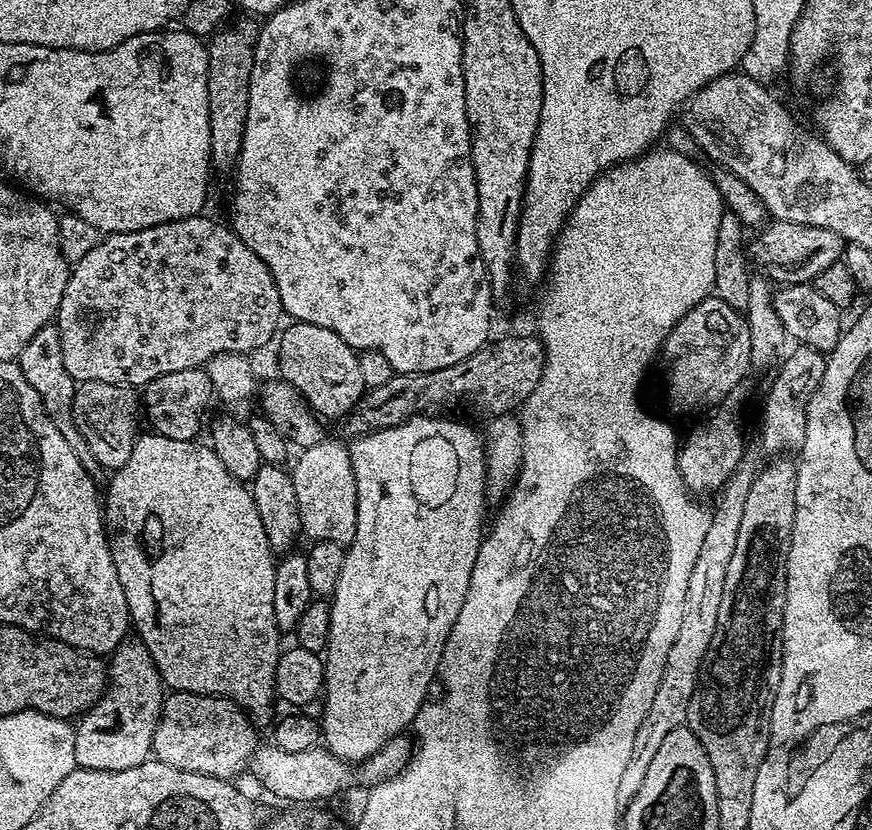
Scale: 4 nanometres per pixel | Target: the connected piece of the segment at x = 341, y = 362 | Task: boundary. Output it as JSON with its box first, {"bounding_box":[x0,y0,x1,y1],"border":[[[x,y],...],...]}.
{"bounding_box":[278,322,366,417],"border":[[[292,322],[289,325],[289,328],[285,327],[278,336],[279,375],[282,379],[299,390],[312,411],[321,417],[344,416],[352,407],[355,409],[366,393],[358,367],[360,357],[357,349],[342,342],[342,338],[334,334],[334,330],[326,330],[326,326],[299,322]]]}

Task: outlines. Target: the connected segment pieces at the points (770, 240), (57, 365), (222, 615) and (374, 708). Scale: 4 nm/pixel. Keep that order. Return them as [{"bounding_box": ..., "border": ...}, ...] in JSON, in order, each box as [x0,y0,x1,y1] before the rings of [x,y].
[{"bounding_box":[750,220,846,285],"border":[[[772,220],[757,234],[756,241],[753,244],[751,241],[750,256],[755,263],[757,260],[764,267],[762,269],[763,275],[777,285],[807,284],[815,281],[816,276],[822,274],[822,270],[826,270],[826,266],[837,263],[843,257],[845,247],[846,242],[838,234],[834,234],[834,230],[822,230],[818,226],[795,224],[794,222],[786,222],[785,220]]]},{"bounding_box":[18,323,101,473],"border":[[[55,323],[45,325],[34,334],[34,338],[30,338],[30,342],[26,342],[26,346],[22,346],[22,354],[18,358],[18,363],[26,382],[30,382],[30,386],[34,386],[34,390],[38,390],[38,398],[42,402],[46,414],[52,419],[54,426],[58,426],[62,438],[66,438],[66,442],[70,442],[70,450],[74,450],[74,454],[78,454],[78,458],[87,472],[99,473],[101,471],[100,463],[96,461],[94,454],[90,454],[90,446],[86,446],[82,434],[78,434],[72,421],[74,394],[78,382],[70,374],[70,370],[66,370],[66,362],[62,362],[62,338]]]},{"bounding_box":[102,434,282,729],"border":[[[155,434],[137,435],[134,450],[130,450],[130,458],[126,458],[126,466],[115,469],[111,473],[112,481],[108,484],[108,493],[102,496],[102,511],[107,535],[110,537],[114,566],[118,570],[118,582],[122,582],[122,590],[126,590],[126,602],[131,627],[135,635],[150,650],[150,658],[154,658],[154,666],[160,672],[165,685],[174,692],[190,694],[206,694],[207,696],[224,696],[227,700],[239,704],[252,717],[257,729],[264,727],[273,719],[272,700],[276,695],[276,667],[282,651],[282,633],[274,618],[274,574],[278,563],[270,542],[266,538],[266,530],[262,527],[262,518],[258,518],[258,506],[254,506],[251,491],[222,466],[218,454],[207,443],[200,444],[196,440],[175,440]]]},{"bounding_box":[322,414,490,762],"border":[[[444,414],[412,415],[399,425],[365,431],[365,436],[360,436],[353,444],[347,445],[358,490],[358,522],[354,538],[346,546],[342,574],[338,574],[338,582],[330,593],[330,630],[326,651],[322,656],[324,661],[322,744],[335,756],[349,762],[370,758],[375,752],[382,750],[382,746],[386,746],[390,738],[407,733],[415,725],[416,716],[429,699],[428,687],[431,686],[432,680],[434,684],[437,679],[442,650],[446,646],[446,638],[450,638],[454,618],[458,618],[458,610],[462,610],[462,602],[466,602],[466,590],[470,590],[470,574],[474,574],[474,561],[478,558],[480,543],[484,541],[486,535],[484,507],[489,507],[490,504],[484,453],[486,441],[483,435],[479,431],[475,432],[470,425],[463,424],[460,420],[447,420],[440,415]]]}]

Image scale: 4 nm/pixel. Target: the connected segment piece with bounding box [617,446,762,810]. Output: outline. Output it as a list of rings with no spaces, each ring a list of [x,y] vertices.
[[[745,447],[742,458],[724,483],[716,508],[711,511],[710,530],[706,530],[706,538],[698,549],[698,558],[694,561],[694,570],[690,570],[690,586],[686,586],[686,602],[682,610],[682,626],[678,626],[678,634],[674,637],[674,646],[670,646],[670,654],[666,654],[666,666],[662,670],[662,678],[658,682],[658,690],[654,690],[654,702],[650,702],[650,710],[638,726],[638,734],[634,742],[634,754],[630,754],[630,762],[618,785],[618,808],[623,810],[638,794],[646,770],[658,746],[670,730],[681,727],[688,719],[690,698],[694,698],[694,690],[698,686],[698,674],[702,662],[706,658],[706,650],[710,650],[710,638],[714,638],[714,630],[718,626],[718,609],[722,606],[722,590],[726,590],[726,570],[730,567],[730,558],[734,555],[734,545],[738,542],[738,526],[742,526],[742,513],[746,507],[746,497],[750,494],[750,486],[754,486],[754,478],[762,467],[761,453],[755,447]]]

